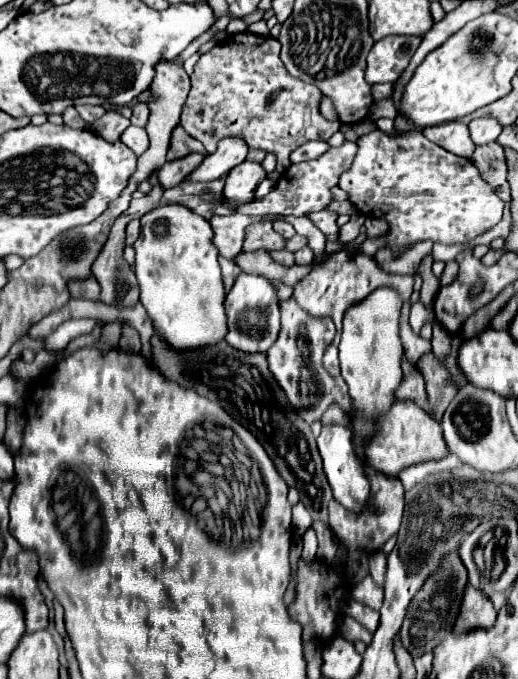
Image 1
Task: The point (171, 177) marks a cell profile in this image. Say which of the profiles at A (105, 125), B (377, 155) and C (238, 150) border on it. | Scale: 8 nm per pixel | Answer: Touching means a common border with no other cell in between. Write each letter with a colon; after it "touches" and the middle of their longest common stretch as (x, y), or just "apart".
A: apart
B: apart
C: touches (194, 168)

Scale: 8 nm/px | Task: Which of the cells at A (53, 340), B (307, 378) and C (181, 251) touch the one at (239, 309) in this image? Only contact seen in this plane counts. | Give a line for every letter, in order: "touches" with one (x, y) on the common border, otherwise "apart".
A: apart
B: touches (280, 326)
C: touches (225, 315)

